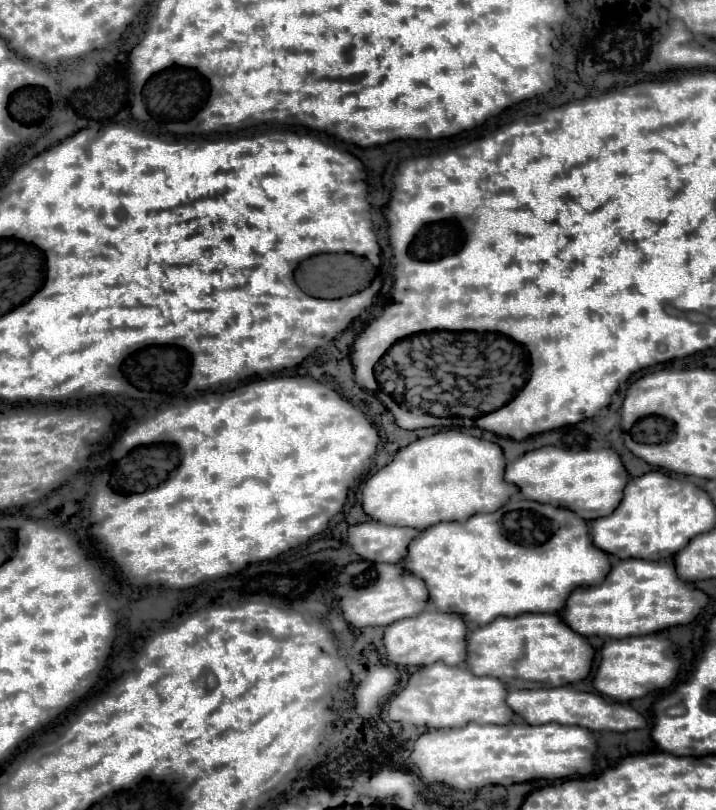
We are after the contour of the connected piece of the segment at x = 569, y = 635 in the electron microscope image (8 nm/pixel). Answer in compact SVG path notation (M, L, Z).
M521 614L515 618L497 618L487 626L469 632L467 666L475 676L495 676L511 690L529 690L539 686L565 686L585 680L593 668L595 650L585 636L573 632L561 614Z

